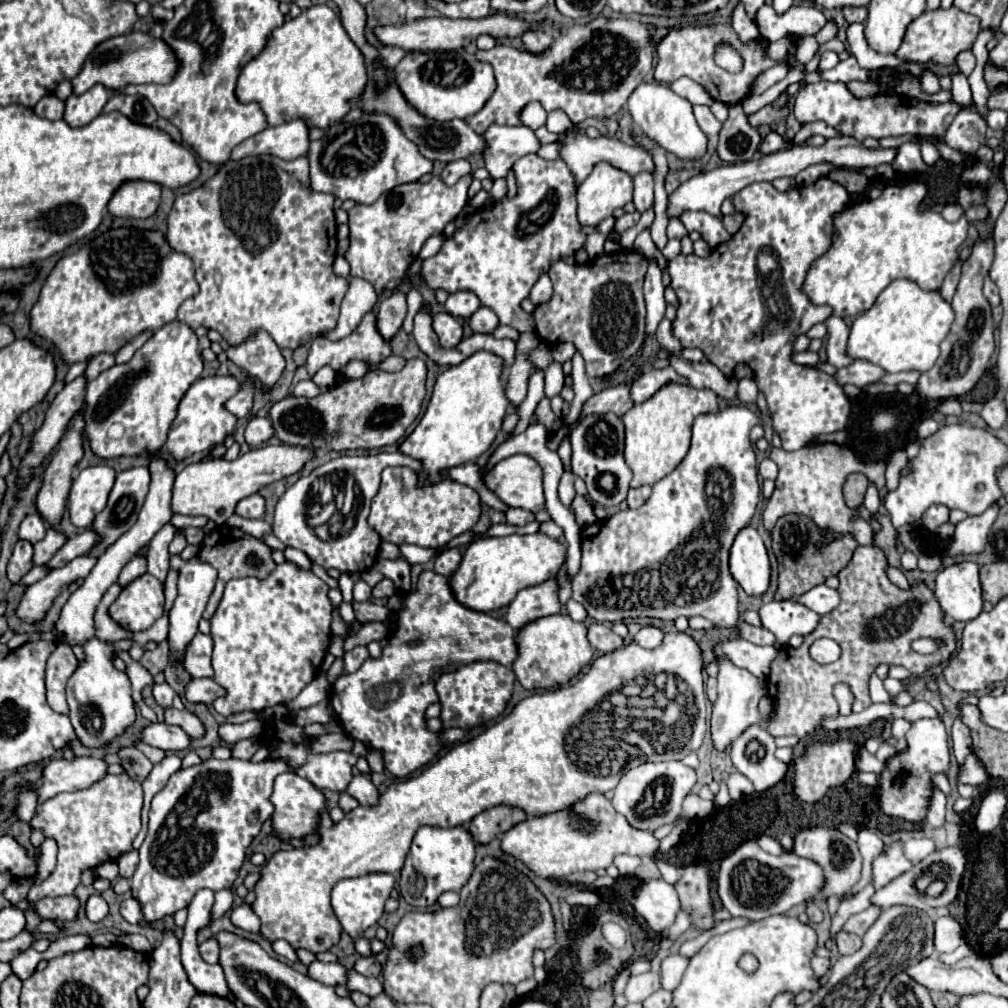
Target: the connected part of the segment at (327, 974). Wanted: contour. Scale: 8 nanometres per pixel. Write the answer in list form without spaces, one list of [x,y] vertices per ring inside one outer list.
[[[314,960],[308,966],[308,976],[326,984],[326,986],[346,986],[348,984],[348,968],[342,964],[324,964],[320,960]]]

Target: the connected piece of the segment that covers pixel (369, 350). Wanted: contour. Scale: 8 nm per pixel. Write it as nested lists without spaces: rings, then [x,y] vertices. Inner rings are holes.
[[[368,312],[364,316],[364,320],[360,322],[360,328],[356,328],[350,336],[338,340],[338,342],[330,342],[330,340],[324,340],[324,338],[316,338],[312,340],[312,346],[310,346],[310,354],[308,354],[308,360],[306,360],[306,368],[308,368],[308,374],[314,376],[316,370],[320,370],[322,366],[330,366],[334,368],[336,372],[340,372],[342,368],[348,366],[348,362],[352,360],[362,360],[366,364],[380,364],[384,358],[388,358],[392,354],[392,346],[388,340],[384,340],[384,336],[380,334],[378,326],[376,326],[376,318],[372,312]]]

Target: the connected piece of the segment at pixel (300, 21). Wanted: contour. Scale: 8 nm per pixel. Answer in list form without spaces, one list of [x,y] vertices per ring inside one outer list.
[[[312,6],[270,34],[266,48],[244,66],[236,84],[236,96],[240,102],[258,102],[268,118],[268,126],[304,118],[312,128],[326,128],[328,124],[342,120],[350,108],[360,102],[366,84],[368,74],[364,58],[346,34],[338,14],[328,6]]]

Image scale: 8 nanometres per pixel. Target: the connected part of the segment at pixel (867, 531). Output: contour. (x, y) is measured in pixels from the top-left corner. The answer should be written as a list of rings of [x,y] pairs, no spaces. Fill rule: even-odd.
[[[808,444],[796,452],[786,452],[784,448],[772,448],[770,460],[778,464],[778,478],[776,478],[776,490],[770,496],[766,510],[764,510],[764,526],[766,530],[772,530],[776,520],[788,512],[806,514],[810,516],[820,528],[828,528],[832,536],[838,534],[852,534],[858,544],[870,544],[872,542],[872,528],[870,524],[864,524],[864,528],[854,528],[852,516],[854,510],[850,510],[844,502],[842,486],[852,472],[864,472],[870,480],[878,476],[874,468],[864,468],[862,460],[846,446],[840,444]]]

